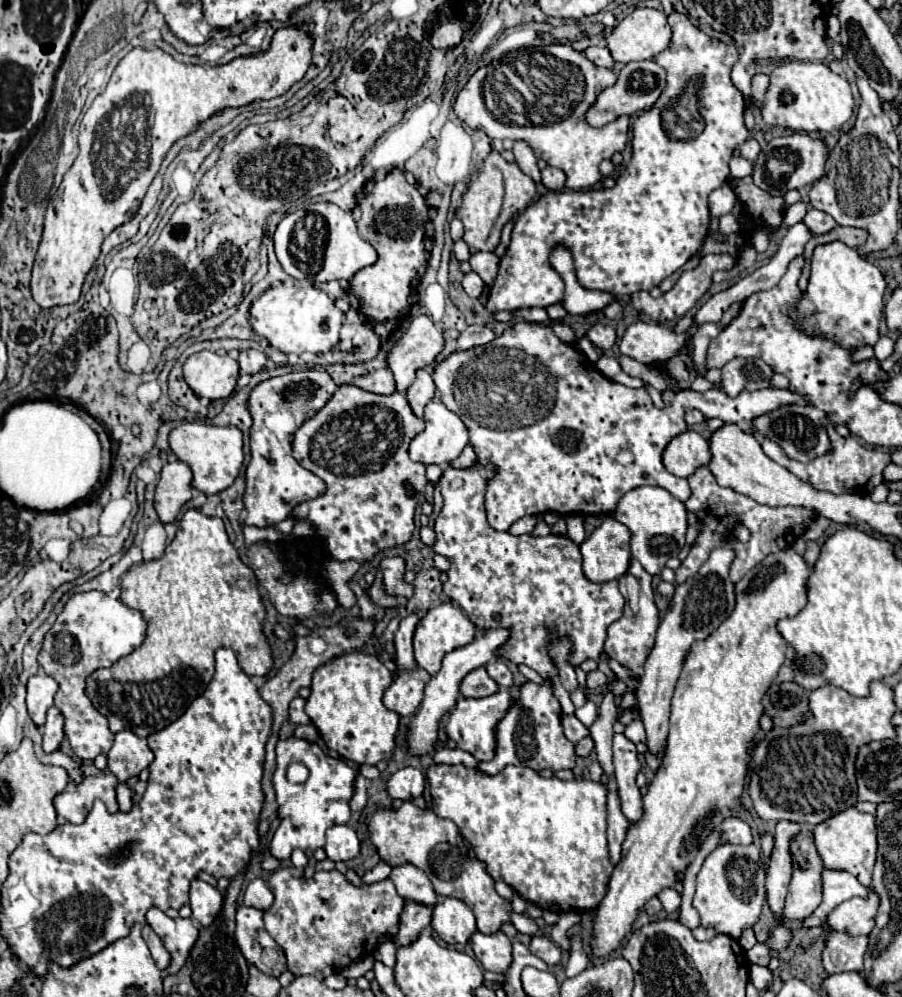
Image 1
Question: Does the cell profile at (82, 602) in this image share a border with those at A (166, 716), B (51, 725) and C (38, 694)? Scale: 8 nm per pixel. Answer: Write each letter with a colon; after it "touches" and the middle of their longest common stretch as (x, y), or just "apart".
A: touches (113, 663)
B: touches (62, 717)
C: touches (55, 680)

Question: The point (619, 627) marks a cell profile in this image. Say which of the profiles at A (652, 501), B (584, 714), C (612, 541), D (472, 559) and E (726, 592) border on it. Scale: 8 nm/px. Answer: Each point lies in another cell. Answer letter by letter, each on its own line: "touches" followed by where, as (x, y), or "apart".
A: touches (643, 567)
B: apart
C: touches (628, 565)
D: touches (609, 625)
E: touches (651, 647)

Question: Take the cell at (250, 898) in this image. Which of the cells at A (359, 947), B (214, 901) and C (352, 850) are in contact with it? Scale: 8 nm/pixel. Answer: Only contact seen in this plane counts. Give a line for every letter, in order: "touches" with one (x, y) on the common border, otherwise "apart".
A: touches (271, 892)
B: apart
C: apart

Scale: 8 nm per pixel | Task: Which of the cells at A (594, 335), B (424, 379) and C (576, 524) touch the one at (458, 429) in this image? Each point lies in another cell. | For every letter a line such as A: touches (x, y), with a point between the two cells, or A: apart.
A: apart
B: touches (425, 407)
C: apart

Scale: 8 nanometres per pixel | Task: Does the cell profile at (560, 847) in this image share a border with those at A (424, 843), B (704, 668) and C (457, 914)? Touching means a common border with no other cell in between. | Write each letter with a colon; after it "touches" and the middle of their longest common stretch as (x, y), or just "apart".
A: touches (465, 840)
B: touches (607, 888)
C: apart

